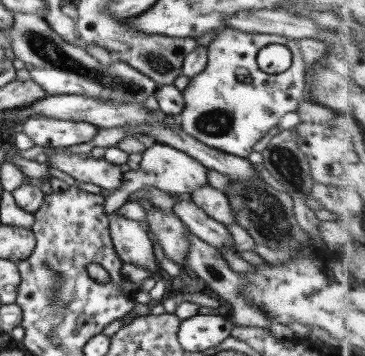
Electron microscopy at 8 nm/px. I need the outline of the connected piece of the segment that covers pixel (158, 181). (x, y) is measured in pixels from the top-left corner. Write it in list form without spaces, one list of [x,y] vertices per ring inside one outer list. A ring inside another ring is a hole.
[[[157,142],[143,151],[143,159],[141,159],[139,169],[131,175],[125,176],[118,189],[108,192],[109,195],[104,204],[104,211],[106,215],[118,211],[121,205],[128,202],[128,196],[136,191],[143,190],[144,186],[155,187],[167,194],[190,195],[195,189],[208,185],[210,181],[207,174],[208,170],[201,163],[187,156],[183,151],[178,151]]]

